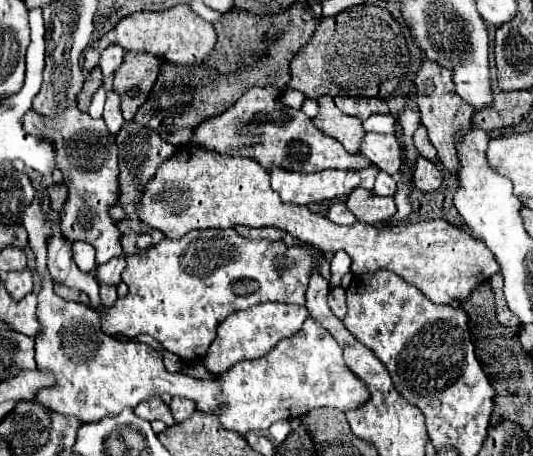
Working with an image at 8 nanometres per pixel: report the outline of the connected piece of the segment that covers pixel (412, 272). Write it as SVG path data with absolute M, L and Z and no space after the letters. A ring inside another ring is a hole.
M200 145L178 147L176 153L158 167L154 177L146 183L142 199L138 201L138 217L146 225L162 231L164 237L168 239L184 237L188 231L194 231L194 229L228 229L234 225L244 225L244 227L270 227L272 225L272 227L278 227L290 233L294 241L310 243L322 249L324 253L334 255L336 251L344 249L352 257L352 267L350 267L352 273L362 275L362 273L376 273L380 269L398 273L402 279L412 281L412 285L416 285L434 303L458 305L472 293L472 289L478 283L488 281L490 275L500 271L500 265L496 263L494 253L484 245L484 241L474 239L472 235L450 225L448 221L434 219L434 221L420 221L420 223L400 225L400 227L388 227L388 225L370 227L364 223L356 223L350 227L334 225L326 217L312 213L306 205L292 205L292 203L280 201L280 195L270 187L268 171L262 169L262 165L258 165L254 159L240 157L240 155L226 157L226 155L220 155Z

